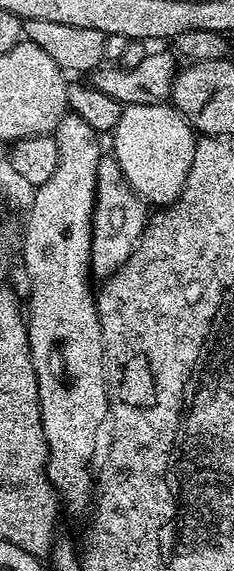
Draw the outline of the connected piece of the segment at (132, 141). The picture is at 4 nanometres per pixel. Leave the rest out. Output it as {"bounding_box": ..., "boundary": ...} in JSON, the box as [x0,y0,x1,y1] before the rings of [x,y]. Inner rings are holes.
{"bounding_box":[113,102,197,208],"boundary":[[[167,102],[124,106],[113,137],[113,156],[125,180],[144,203],[162,208],[176,202],[189,176],[197,141],[196,131],[192,130],[183,113]]]}

